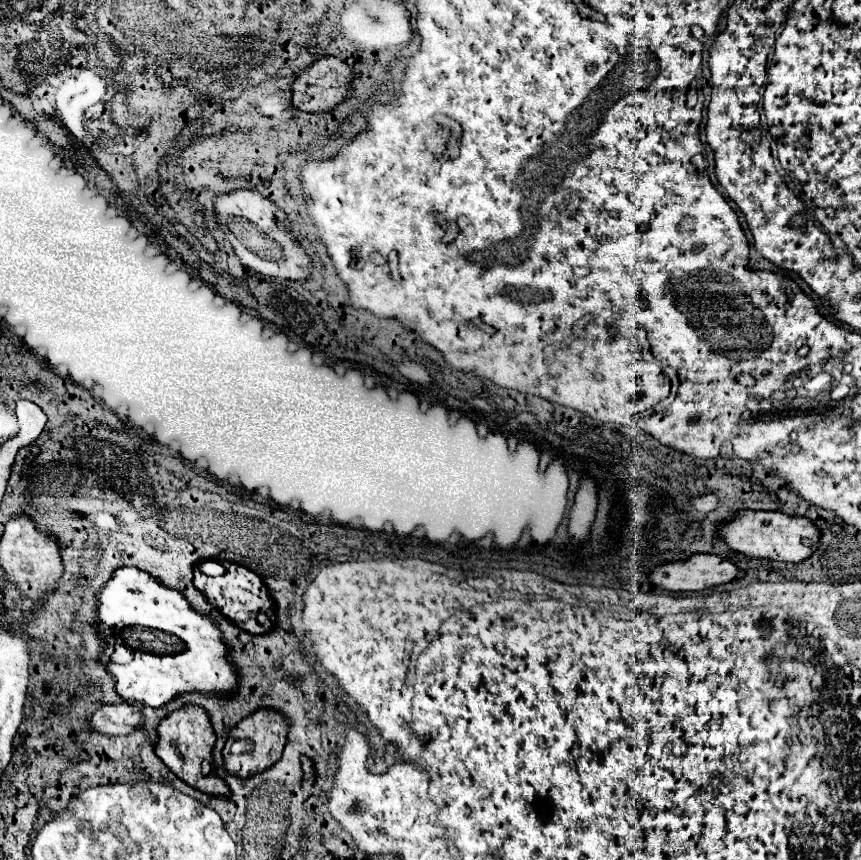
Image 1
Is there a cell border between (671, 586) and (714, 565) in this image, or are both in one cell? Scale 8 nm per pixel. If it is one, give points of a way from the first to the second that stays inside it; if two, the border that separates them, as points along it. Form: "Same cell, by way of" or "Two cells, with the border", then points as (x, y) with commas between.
Same cell, by way of (672, 582)

